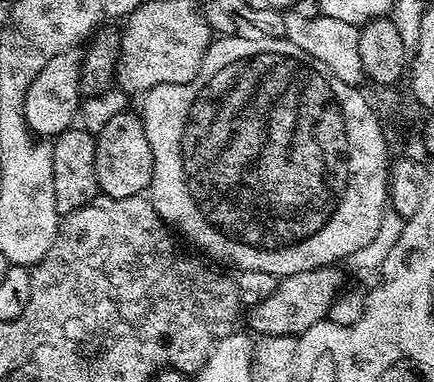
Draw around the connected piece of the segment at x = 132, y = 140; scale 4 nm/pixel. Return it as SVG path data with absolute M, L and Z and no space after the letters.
M123 110L104 120L103 127L95 134L93 172L97 176L100 191L109 198L137 196L150 187L153 148L149 148L149 136L145 136L145 124L138 113L130 114Z

